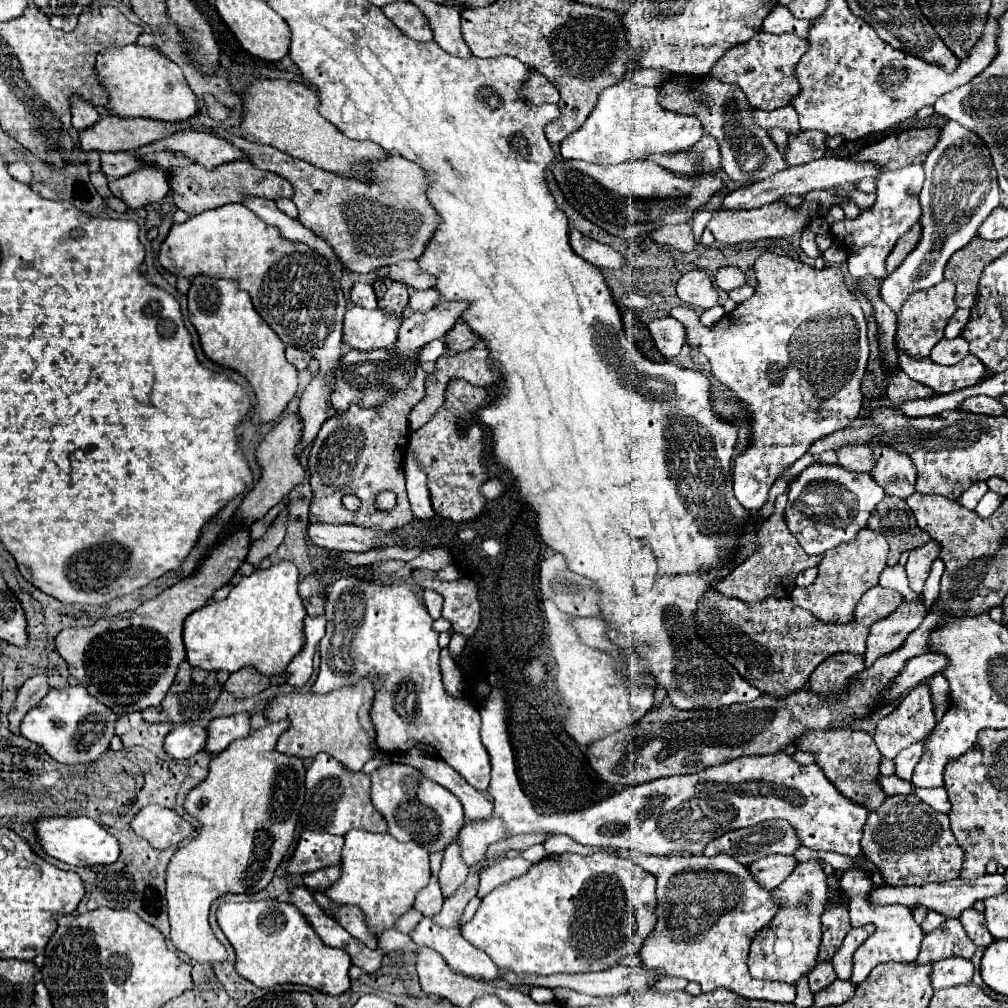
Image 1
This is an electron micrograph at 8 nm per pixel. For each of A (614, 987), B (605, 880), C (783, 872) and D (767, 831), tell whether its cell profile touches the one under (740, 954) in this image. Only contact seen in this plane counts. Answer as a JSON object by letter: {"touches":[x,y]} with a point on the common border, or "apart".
{"A":{"touches":[648,970]},"B":{"touches":[655,889]},"C":{"touches":[756,881]},"D":{"touches":[727,855]}}

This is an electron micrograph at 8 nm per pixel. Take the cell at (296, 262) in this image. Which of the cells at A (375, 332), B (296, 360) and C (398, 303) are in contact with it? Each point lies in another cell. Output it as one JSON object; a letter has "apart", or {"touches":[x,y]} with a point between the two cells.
{"A":{"touches":[342,324]},"B":{"touches":[300,349]},"C":"apart"}

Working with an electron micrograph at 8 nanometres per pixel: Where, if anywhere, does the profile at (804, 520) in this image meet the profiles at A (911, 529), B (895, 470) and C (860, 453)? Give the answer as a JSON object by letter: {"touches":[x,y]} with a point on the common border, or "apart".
{"A":{"touches":[874,509]},"B":{"touches":[879,484]},"C":{"touches":[852,471]}}

